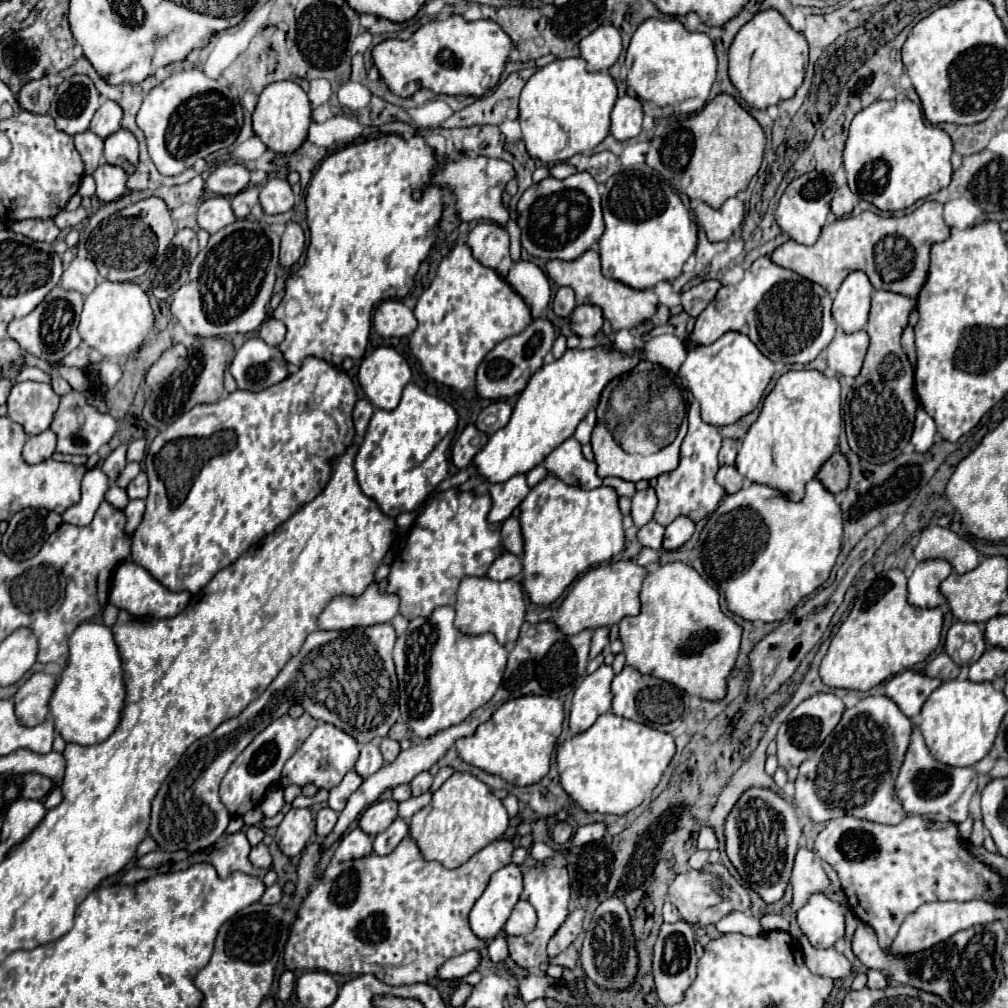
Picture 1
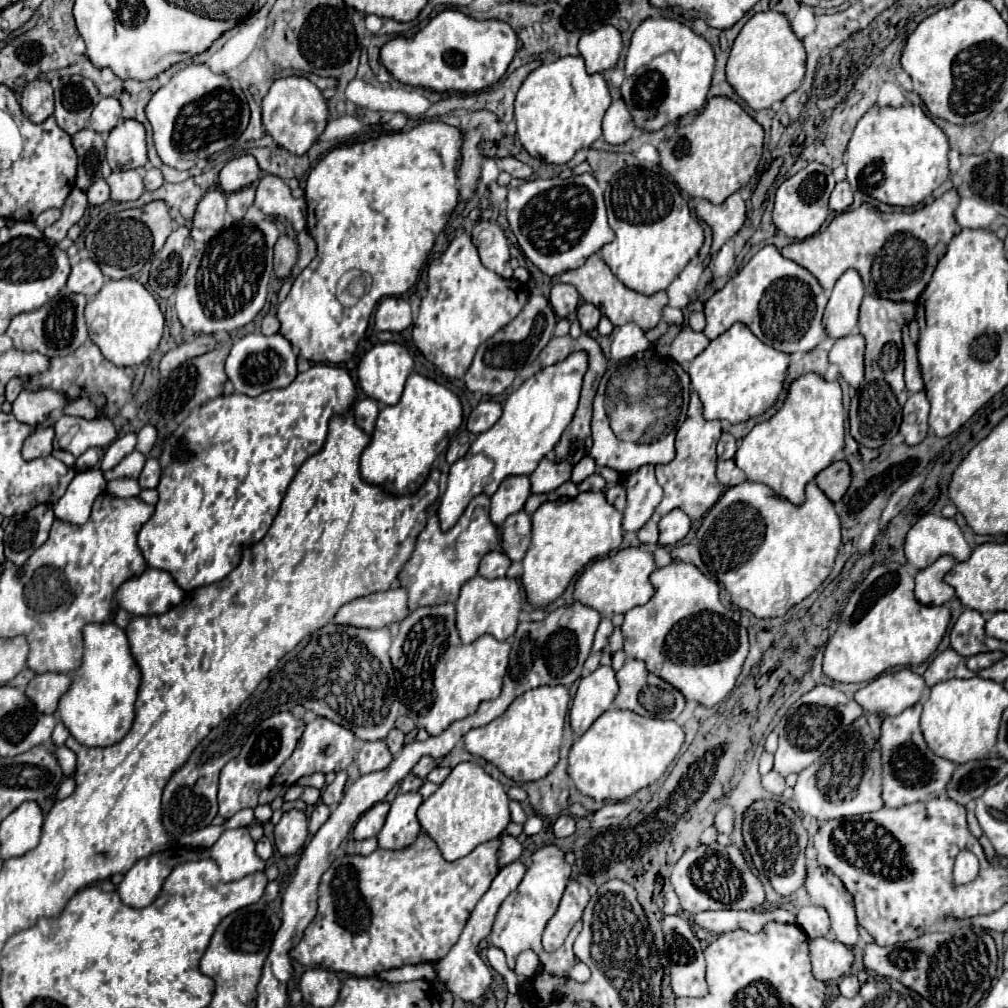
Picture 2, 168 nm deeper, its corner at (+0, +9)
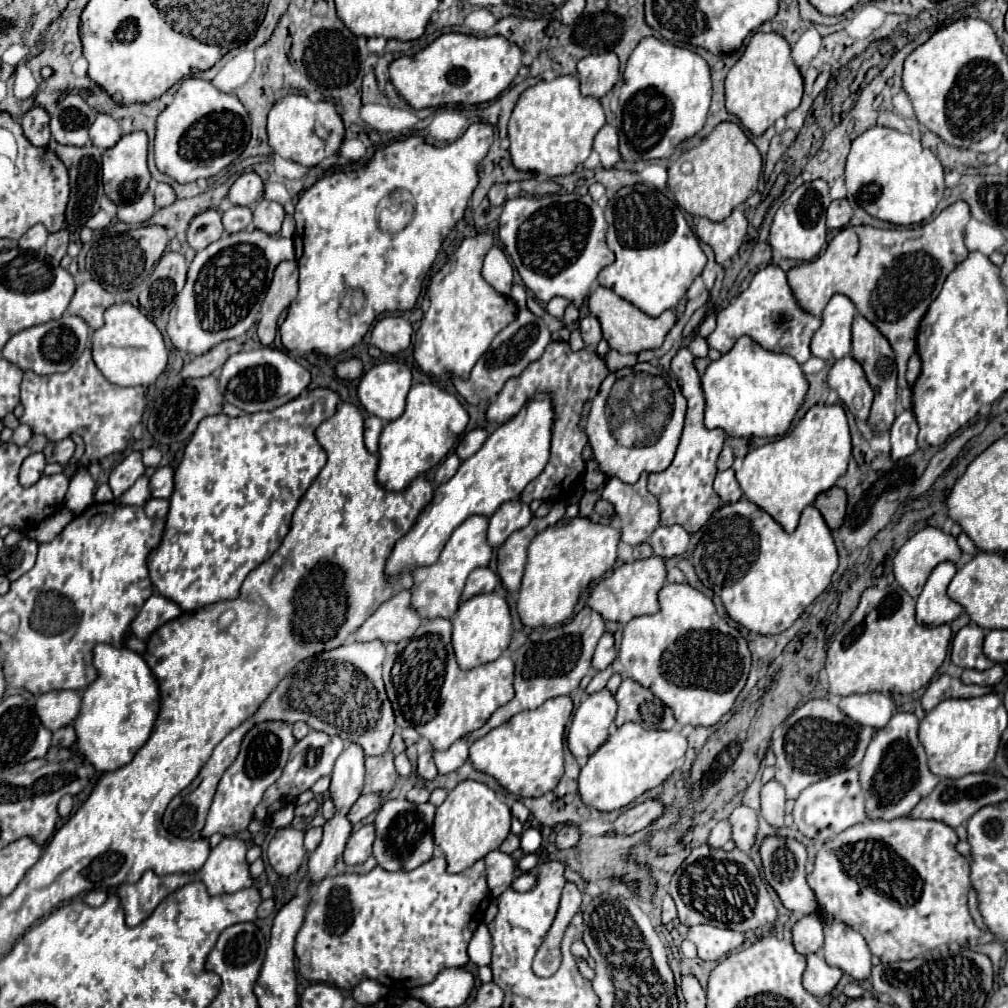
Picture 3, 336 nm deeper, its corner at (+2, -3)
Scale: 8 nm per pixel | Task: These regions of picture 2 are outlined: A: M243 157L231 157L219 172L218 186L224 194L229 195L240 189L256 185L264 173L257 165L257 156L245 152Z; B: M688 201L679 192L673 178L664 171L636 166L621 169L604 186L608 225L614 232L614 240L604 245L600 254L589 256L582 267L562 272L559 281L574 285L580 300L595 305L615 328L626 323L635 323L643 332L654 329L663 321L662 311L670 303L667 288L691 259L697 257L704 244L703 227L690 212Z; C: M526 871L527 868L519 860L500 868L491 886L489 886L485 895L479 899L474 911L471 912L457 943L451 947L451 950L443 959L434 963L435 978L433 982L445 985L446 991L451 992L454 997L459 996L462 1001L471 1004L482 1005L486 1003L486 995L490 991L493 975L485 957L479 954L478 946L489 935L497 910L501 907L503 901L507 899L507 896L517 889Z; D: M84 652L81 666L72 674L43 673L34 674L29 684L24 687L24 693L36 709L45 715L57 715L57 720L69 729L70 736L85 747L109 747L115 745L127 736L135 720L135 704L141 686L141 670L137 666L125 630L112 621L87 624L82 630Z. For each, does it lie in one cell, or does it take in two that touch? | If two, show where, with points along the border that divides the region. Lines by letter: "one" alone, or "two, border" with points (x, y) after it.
A: one
B: two, border (600, 254), (608, 268), (629, 288), (642, 294), (653, 294), (659, 290), (665, 291)
C: one
D: two, border (71, 675), (68, 688), (58, 702), (56, 714)

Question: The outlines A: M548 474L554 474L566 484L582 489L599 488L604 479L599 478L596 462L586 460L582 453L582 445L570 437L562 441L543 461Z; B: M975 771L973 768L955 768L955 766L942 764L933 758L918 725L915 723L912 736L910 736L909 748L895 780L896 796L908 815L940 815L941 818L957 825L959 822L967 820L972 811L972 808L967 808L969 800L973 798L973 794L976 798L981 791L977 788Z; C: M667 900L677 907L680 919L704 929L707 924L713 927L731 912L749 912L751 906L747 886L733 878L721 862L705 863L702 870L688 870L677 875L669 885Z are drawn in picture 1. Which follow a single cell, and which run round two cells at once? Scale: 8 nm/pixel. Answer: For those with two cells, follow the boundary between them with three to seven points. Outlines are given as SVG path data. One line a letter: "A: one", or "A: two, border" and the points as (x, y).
A: one
B: one
C: one

